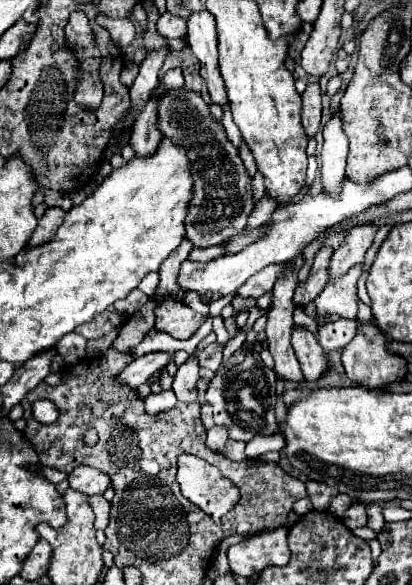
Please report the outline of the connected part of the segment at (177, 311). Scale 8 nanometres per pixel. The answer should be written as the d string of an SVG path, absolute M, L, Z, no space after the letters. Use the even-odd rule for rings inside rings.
M165 299L155 307L155 329L173 335L175 339L189 339L205 321L205 315L193 311L177 299Z

